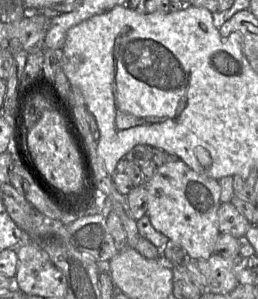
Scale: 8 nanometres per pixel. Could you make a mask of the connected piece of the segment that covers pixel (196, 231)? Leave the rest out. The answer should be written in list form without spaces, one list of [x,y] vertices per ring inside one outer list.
[[[182,160],[158,166],[152,179],[144,184],[147,190],[148,208],[146,215],[152,226],[179,244],[193,260],[206,260],[213,253],[217,239],[220,235],[218,210],[220,208],[221,188],[219,181],[204,174],[197,173],[189,168]]]

